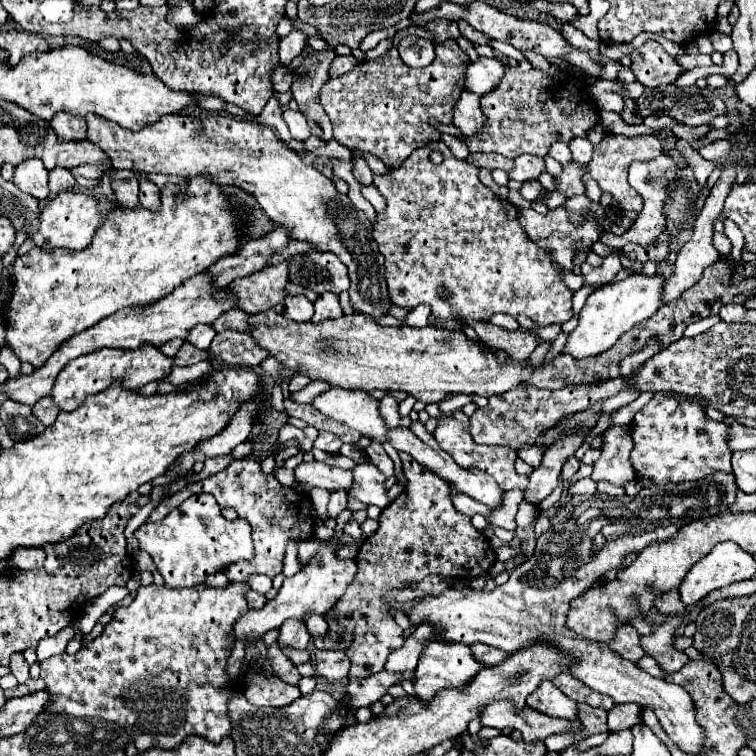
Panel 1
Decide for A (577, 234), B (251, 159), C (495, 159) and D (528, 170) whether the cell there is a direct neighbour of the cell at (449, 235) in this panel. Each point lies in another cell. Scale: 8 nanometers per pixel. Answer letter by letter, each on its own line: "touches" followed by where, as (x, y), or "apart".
A: touches (532, 239)
B: touches (383, 263)
C: touches (472, 164)
D: apart

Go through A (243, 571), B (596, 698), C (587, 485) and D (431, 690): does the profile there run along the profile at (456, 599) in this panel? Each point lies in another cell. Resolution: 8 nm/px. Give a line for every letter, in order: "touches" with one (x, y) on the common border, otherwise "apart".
A: apart
B: touches (590, 687)
C: touches (585, 495)
D: touches (460, 642)

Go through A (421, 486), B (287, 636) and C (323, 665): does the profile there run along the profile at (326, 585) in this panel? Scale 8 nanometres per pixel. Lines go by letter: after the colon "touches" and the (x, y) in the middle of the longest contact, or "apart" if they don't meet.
A: touches (345, 590)
B: touches (290, 618)
C: apart

